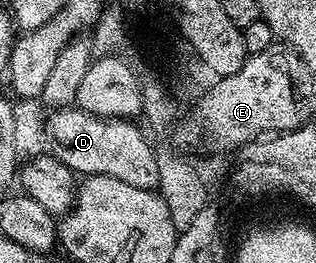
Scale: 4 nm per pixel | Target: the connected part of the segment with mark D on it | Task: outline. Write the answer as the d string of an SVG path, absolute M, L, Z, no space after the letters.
M58 107L50 111L44 131L51 147L51 154L64 163L75 174L83 176L108 175L122 183L131 184L140 190L157 190L159 185L159 163L155 150L144 139L141 131L128 119L92 116L77 107Z

